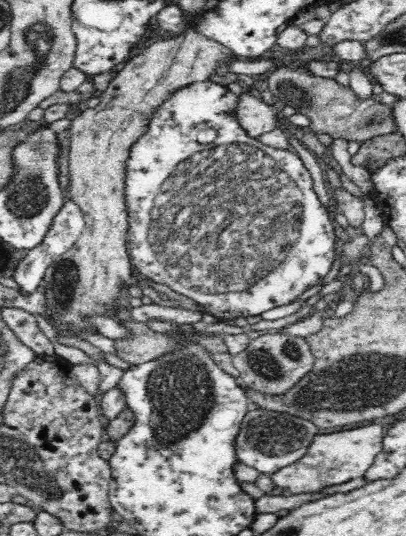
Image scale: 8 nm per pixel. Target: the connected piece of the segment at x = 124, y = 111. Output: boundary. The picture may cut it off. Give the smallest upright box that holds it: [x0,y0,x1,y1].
[43,26,230,328]

